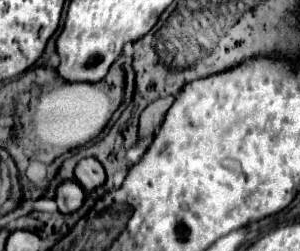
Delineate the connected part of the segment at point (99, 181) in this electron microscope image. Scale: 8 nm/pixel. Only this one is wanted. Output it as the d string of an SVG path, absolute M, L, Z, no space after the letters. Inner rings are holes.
M89 157L79 161L79 165L75 167L75 179L89 193L105 183L105 169L97 159Z

